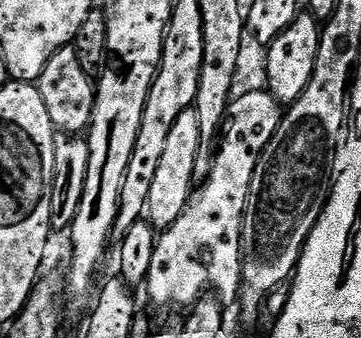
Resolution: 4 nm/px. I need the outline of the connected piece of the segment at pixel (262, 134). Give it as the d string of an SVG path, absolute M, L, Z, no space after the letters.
M267 90L244 92L239 96L240 93L228 105L227 124L207 176L193 191L188 208L178 222L159 233L146 289L160 304L195 304L209 291L208 283L212 280L212 268L204 260L220 264L228 248L235 249L240 243L240 227L244 221L250 182L262 150L266 150L270 138L278 130L282 105Z

